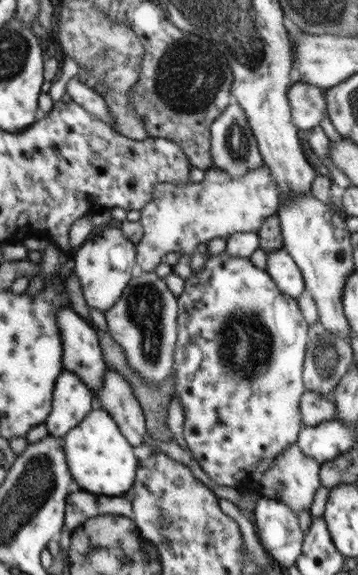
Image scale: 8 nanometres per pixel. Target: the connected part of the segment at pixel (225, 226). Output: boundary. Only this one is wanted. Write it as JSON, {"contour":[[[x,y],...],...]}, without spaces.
{"contour":[[[265,163],[239,180],[229,178],[222,170],[213,169],[206,171],[201,183],[191,182],[187,187],[159,183],[153,189],[151,201],[140,211],[141,218],[137,224],[144,237],[135,247],[137,270],[153,272],[168,253],[192,257],[199,244],[215,238],[228,239],[237,232],[257,232],[263,222],[279,209],[277,184]]]}

